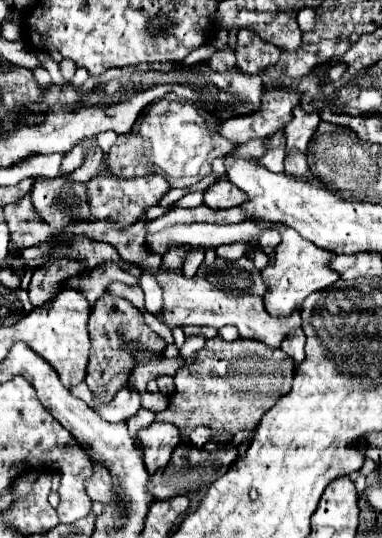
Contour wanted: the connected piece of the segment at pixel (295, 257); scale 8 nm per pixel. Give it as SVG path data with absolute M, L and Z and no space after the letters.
M285 228L281 236L283 240L275 248L273 260L269 260L269 264L261 270L261 276L265 278L265 286L267 286L263 302L265 302L265 310L269 310L269 314L273 314L275 318L289 318L295 310L301 310L305 298L311 292L329 288L339 280L339 274L329 268L329 260L333 258L329 250L321 250L313 246L313 242L301 238L293 228Z

